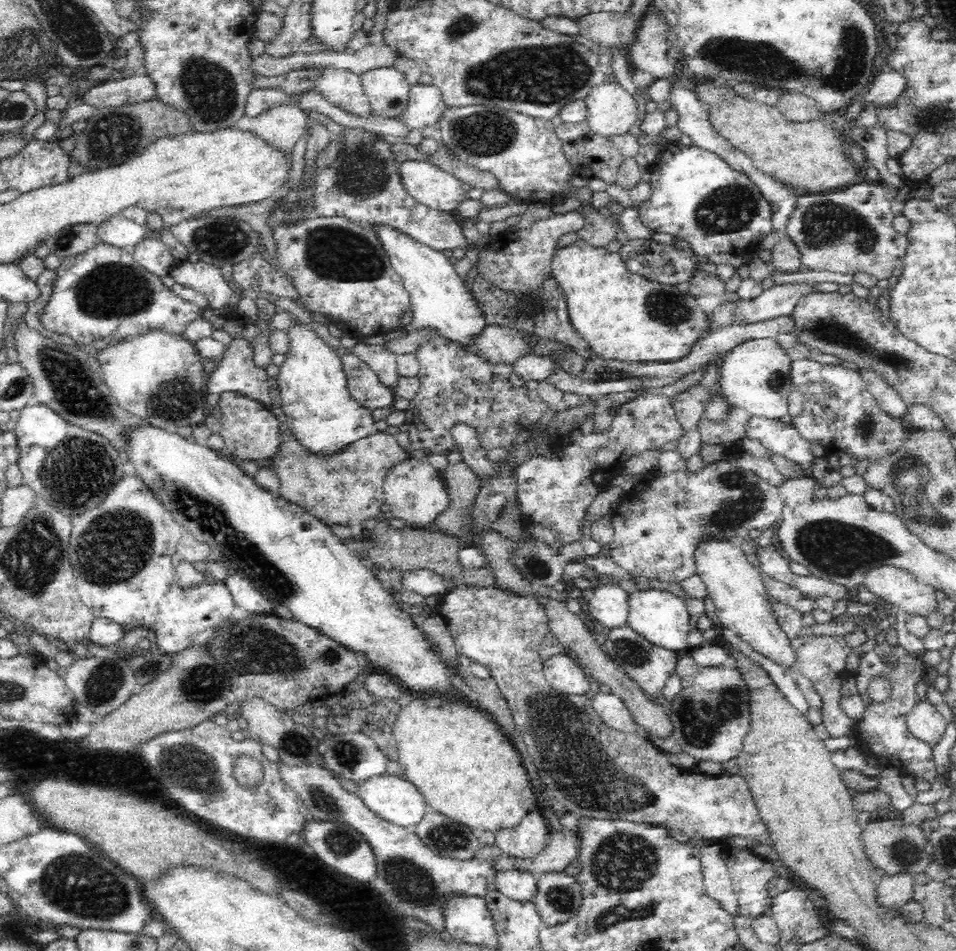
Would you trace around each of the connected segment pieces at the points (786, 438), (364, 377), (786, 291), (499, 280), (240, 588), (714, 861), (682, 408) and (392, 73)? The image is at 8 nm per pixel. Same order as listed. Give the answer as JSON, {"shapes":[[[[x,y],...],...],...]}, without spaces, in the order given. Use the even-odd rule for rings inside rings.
{"shapes":[[[[752,416],[744,428],[745,436],[756,438],[767,450],[785,456],[796,463],[804,478],[812,478],[812,466],[816,458],[810,449],[811,442],[800,436],[791,422]]],[[[346,355],[341,360],[349,394],[360,407],[373,412],[376,409],[385,410],[393,406],[396,401],[394,390],[380,383],[378,376],[366,362],[354,355]]],[[[816,283],[776,284],[772,288],[764,289],[754,300],[738,298],[735,301],[726,301],[714,309],[709,318],[709,328],[714,330],[719,326],[736,325],[740,322],[750,324],[779,316],[790,316],[799,298],[812,292],[815,285]]],[[[580,211],[550,214],[548,218],[538,218],[528,229],[520,232],[520,238],[505,242],[500,250],[482,249],[476,267],[490,282],[510,292],[530,292],[536,290],[551,271],[552,256],[560,236],[570,231],[578,232],[584,226],[584,216]]],[[[241,574],[228,575],[224,580],[228,590],[232,593],[233,601],[248,613],[262,614],[270,611],[270,603],[266,597],[252,586],[252,582]]],[[[708,842],[701,849],[703,878],[706,895],[712,897],[728,915],[738,916],[739,904],[735,896],[730,871],[725,866],[725,842]]],[[[702,379],[690,387],[674,392],[673,408],[675,411],[675,421],[683,426],[683,430],[690,430],[698,425],[703,418],[708,402],[712,400],[712,392],[706,390],[701,384]]],[[[374,68],[360,75],[373,114],[382,118],[395,118],[404,110],[408,100],[408,83],[402,71],[390,68]]]]}

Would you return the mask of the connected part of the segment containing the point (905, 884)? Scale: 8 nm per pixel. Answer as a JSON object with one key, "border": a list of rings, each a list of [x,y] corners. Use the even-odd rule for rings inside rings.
{"border":[[[907,873],[880,878],[881,882],[876,888],[878,905],[882,909],[900,910],[908,901],[912,901],[915,878]]]}

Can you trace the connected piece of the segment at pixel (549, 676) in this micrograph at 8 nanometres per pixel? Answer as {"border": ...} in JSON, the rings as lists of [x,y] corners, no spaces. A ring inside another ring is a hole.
{"border":[[[566,652],[553,655],[545,660],[543,673],[551,688],[557,691],[570,695],[581,695],[590,690],[583,667]]]}

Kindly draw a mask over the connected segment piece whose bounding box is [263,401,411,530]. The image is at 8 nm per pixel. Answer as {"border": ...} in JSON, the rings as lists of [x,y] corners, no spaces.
{"border":[[[278,401],[270,407],[280,421],[281,443],[274,456],[263,461],[276,471],[280,479],[279,496],[299,504],[306,512],[328,525],[342,524],[354,530],[368,518],[380,518],[380,506],[385,503],[383,485],[386,476],[397,464],[410,459],[394,435],[377,431],[365,436],[342,452],[331,457],[320,457],[307,451],[292,434]]]}

